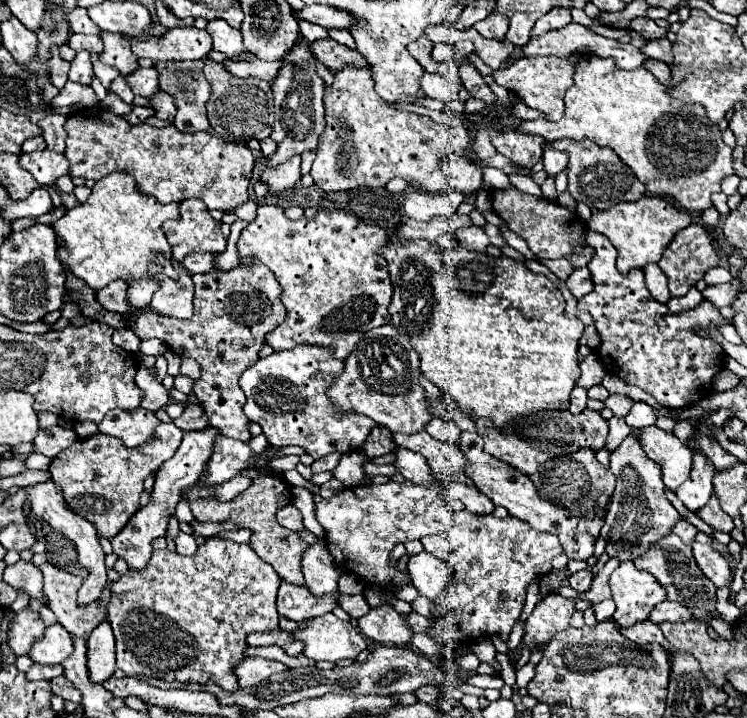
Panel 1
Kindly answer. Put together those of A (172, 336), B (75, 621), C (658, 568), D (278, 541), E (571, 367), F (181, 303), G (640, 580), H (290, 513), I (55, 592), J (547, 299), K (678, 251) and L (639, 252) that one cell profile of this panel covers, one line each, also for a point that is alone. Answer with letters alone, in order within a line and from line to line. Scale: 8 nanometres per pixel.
A
B I
C
D
E J
F
G
H
K
L

